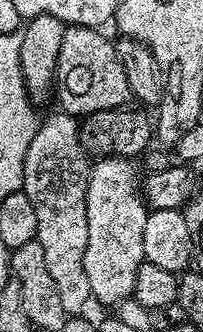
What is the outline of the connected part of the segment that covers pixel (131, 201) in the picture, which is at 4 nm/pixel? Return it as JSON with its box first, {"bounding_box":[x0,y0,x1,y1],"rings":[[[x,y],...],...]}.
{"bounding_box":[85,157,149,306],"rings":[[[105,157],[96,160],[91,165],[91,176],[87,178],[87,214],[89,215],[89,243],[85,243],[85,275],[89,279],[92,298],[103,305],[118,306],[119,302],[128,300],[135,292],[137,283],[137,267],[144,260],[142,247],[142,233],[145,231],[145,223],[149,210],[142,198],[141,193],[141,173],[135,170],[136,162],[125,157]]]}

